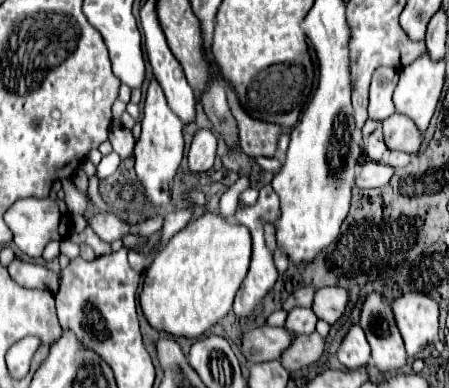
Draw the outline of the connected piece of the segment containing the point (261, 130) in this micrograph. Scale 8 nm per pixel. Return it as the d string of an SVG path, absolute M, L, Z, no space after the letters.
M226 86L226 92L228 92L228 106L232 108L232 116L238 124L238 142L242 152L246 152L250 158L256 158L256 156L272 158L278 146L278 136L282 134L282 128L278 124L252 120L252 116L248 116L244 108L240 108L240 100L236 100L236 94L232 92L232 88Z

